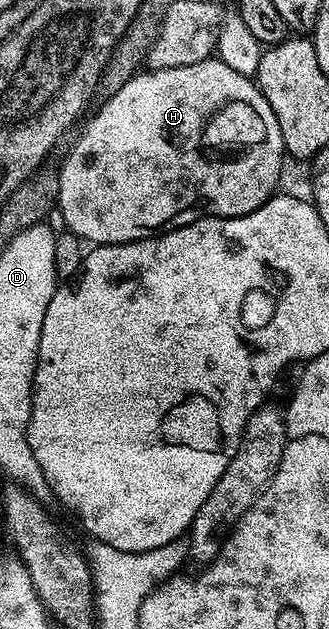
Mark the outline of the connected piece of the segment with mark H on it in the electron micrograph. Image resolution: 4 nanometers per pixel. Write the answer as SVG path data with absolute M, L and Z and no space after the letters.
M211 58L204 62L196 62L192 66L179 68L155 68L142 70L135 74L116 94L105 97L102 109L85 121L86 129L82 137L74 144L74 149L66 156L62 168L57 169L59 194L56 207L63 212L64 222L69 231L75 233L82 242L91 245L127 244L133 240L146 240L149 236L191 224L202 216L243 216L256 210L275 195L280 178L281 160L286 147L280 134L280 126L276 122L276 114L272 114L272 106L268 106L268 98L259 90L251 77L237 73L226 66L219 58Z

